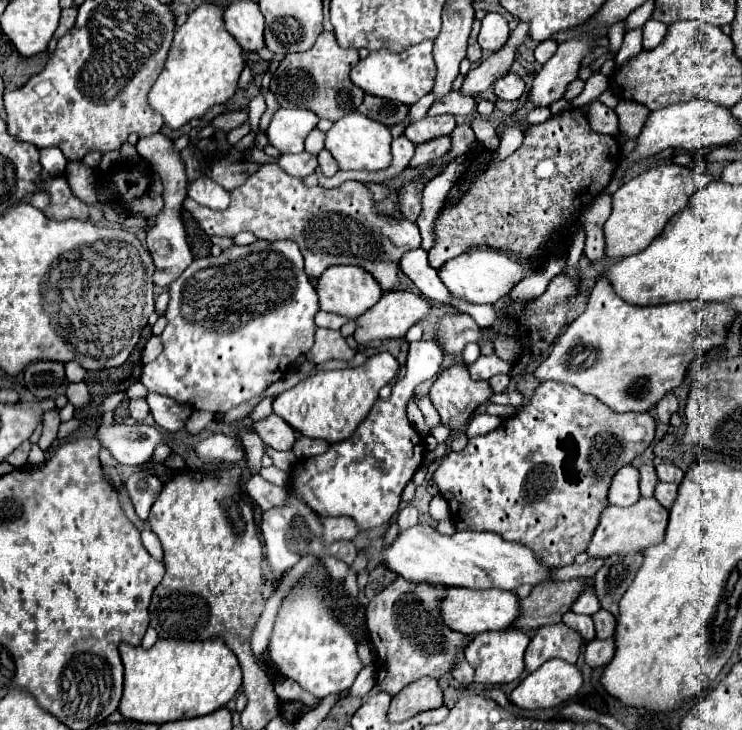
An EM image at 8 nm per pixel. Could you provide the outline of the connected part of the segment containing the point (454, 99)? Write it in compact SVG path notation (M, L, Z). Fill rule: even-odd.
M449 92L445 98L435 100L429 108L427 116L439 116L439 114L453 114L453 116L471 116L475 112L475 98L463 96L461 92Z

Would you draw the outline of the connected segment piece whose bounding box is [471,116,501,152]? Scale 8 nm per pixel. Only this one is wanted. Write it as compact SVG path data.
M473 116L471 118L471 128L473 128L477 140L483 142L483 144L487 144L485 146L487 150L495 152L499 148L499 138L495 134L497 134L497 128L501 128L501 124L483 124L483 122L485 120L481 116Z

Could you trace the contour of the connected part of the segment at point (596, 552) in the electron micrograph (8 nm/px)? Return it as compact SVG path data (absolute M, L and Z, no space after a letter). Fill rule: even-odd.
M639 498L639 502L635 502L629 508L621 508L621 506L609 506L605 508L601 522L589 542L587 552L593 558L607 558L613 554L631 554L631 552L641 552L653 544L659 544L665 536L665 528L667 528L667 518L669 518L669 510L665 510L655 498Z

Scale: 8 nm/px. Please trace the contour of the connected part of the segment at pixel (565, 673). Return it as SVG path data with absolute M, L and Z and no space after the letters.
M547 660L531 672L511 692L511 702L523 710L555 708L569 700L581 688L583 678L577 666L563 660Z

